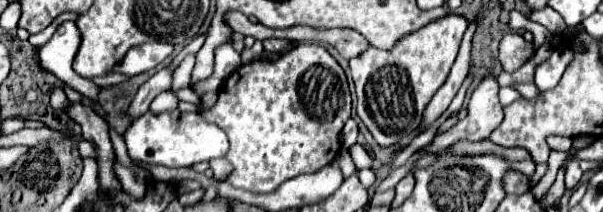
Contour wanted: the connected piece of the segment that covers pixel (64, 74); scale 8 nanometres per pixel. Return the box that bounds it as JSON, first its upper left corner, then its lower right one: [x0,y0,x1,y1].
[39,21,99,101]

